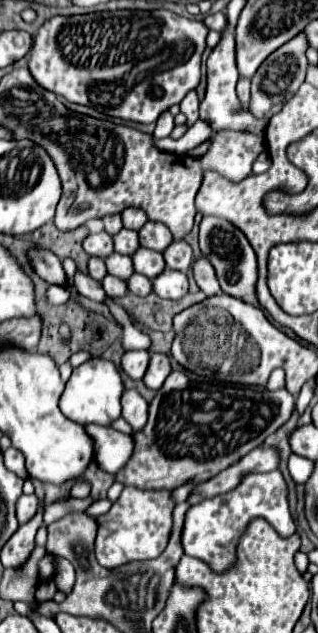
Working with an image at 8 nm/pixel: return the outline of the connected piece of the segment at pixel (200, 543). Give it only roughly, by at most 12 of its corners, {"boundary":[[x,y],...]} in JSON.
{"boundary":[[280,471],[188,509],[184,553],[214,573],[234,565],[250,521],[294,535]]}

